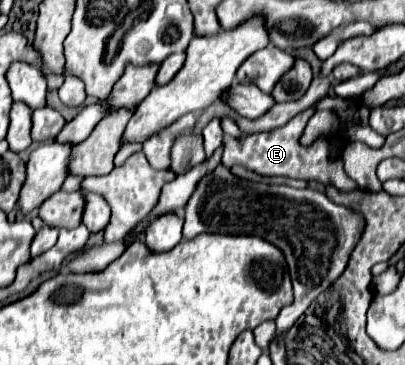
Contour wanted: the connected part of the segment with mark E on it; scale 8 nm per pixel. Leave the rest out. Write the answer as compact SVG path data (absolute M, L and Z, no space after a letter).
M308 108L304 112L300 112L298 116L294 116L286 126L270 130L270 132L258 132L258 134L250 134L242 140L236 138L226 138L224 140L224 158L222 164L226 168L232 168L234 164L240 164L256 174L262 176L288 176L288 178L298 178L298 180L318 180L322 184L334 184L338 190L344 188L344 191L356 189L358 186L351 178L349 178L343 168L343 160L334 158L330 144L326 138L316 140L312 146L304 148L300 146L298 138L308 122L308 118L314 114L314 108Z

